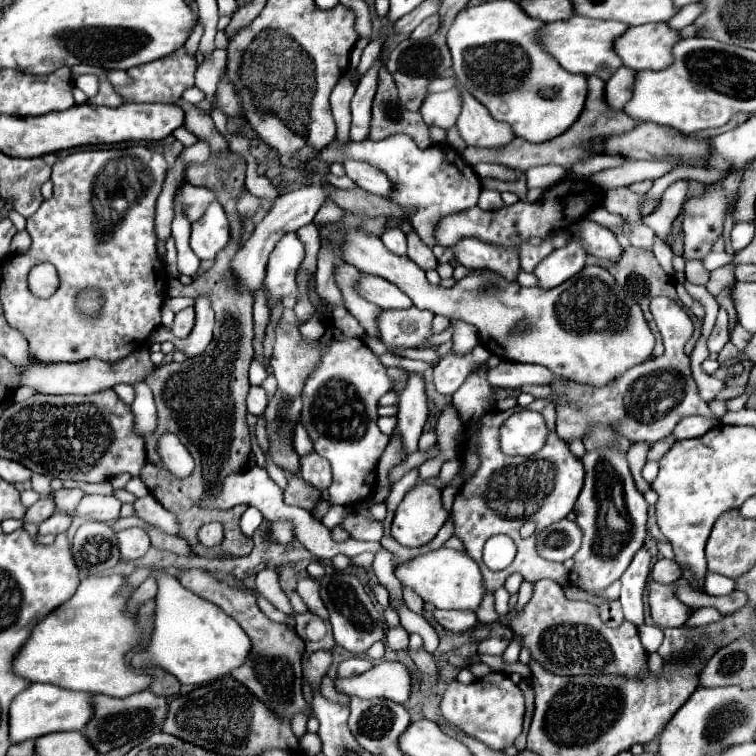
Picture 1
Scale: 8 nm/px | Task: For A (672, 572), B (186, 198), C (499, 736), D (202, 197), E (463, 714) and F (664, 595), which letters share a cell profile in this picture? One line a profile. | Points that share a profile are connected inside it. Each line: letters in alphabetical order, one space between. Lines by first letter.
A
B D
C E
F

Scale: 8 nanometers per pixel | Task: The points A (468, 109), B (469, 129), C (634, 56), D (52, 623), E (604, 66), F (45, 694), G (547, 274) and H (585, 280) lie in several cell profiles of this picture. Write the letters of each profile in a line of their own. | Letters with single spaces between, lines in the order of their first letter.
A B
C
D
E
F
G
H

